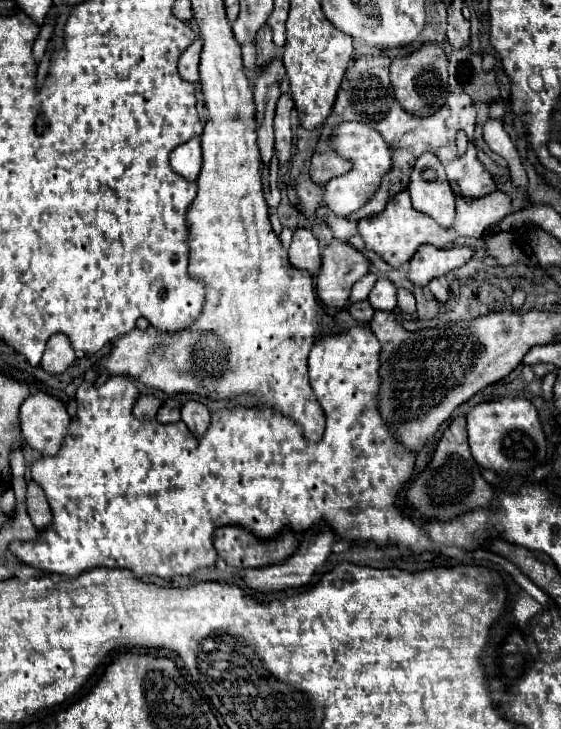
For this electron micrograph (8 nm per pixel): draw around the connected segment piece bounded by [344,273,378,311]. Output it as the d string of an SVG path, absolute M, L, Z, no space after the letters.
M368 273L366 277L362 277L354 287L352 287L352 293L350 293L350 299L346 301L346 307L344 307L344 311L350 307L350 305L354 305L354 303L358 303L358 301L362 301L362 299L366 299L368 297L368 293L370 293L370 289L374 287L374 283L376 283L376 275L374 273Z

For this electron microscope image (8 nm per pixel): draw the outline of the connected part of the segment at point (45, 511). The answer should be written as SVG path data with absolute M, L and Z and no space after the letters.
M30 481L26 497L28 497L28 515L30 515L32 523L34 523L34 527L38 529L38 533L46 531L50 527L52 513L50 513L50 507L48 507L44 491L34 481Z

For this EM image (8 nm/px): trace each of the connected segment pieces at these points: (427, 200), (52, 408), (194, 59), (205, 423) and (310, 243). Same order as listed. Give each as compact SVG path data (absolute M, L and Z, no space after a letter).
M422 153L414 165L408 193L414 209L430 215L442 227L456 221L456 195L450 189L444 167L434 153Z
M30 395L20 407L20 427L26 443L42 455L56 455L70 425L66 407L46 395Z
M196 39L182 55L178 61L178 73L182 79L196 83L198 81L198 59L200 59L200 49L202 49L202 41Z
M188 401L182 405L182 421L190 429L190 433L200 439L210 427L210 411L198 401Z
M300 227L294 231L292 245L288 249L288 257L290 257L290 263L294 267L306 269L312 275L316 275L320 271L320 267L322 267L320 245L318 245L318 239L314 237L314 233L310 229Z

